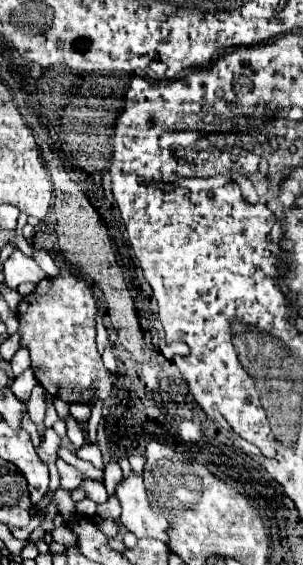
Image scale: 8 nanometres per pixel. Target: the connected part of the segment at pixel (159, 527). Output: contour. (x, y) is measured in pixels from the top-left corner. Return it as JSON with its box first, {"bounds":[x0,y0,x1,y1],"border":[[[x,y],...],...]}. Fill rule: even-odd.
{"bounds":[115,471,169,541],"border":[[[131,471],[119,485],[115,495],[121,501],[121,523],[135,533],[137,537],[155,537],[161,541],[167,539],[167,529],[169,523],[163,515],[155,513],[149,499],[147,499],[147,489],[143,485],[143,479]]]}

